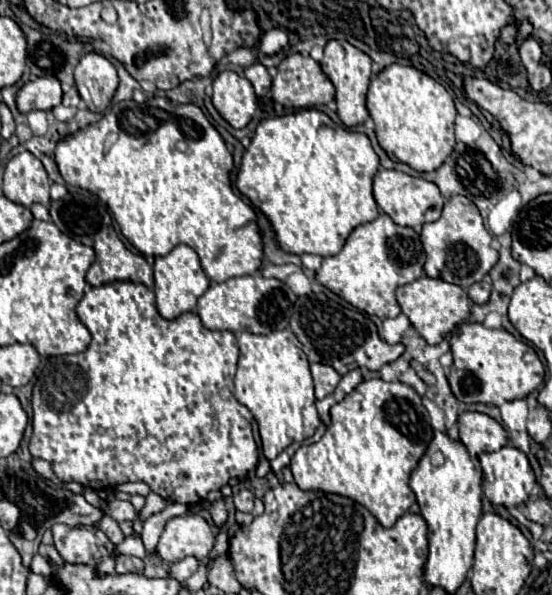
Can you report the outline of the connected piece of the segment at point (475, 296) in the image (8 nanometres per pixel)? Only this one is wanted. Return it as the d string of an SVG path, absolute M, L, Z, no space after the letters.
M477 282L477 284L473 284L467 292L469 292L469 298L471 298L475 304L485 304L485 302L489 300L491 284L489 284L489 282Z

